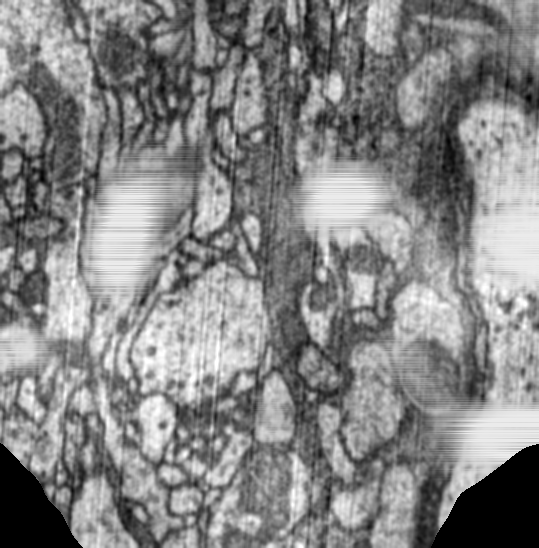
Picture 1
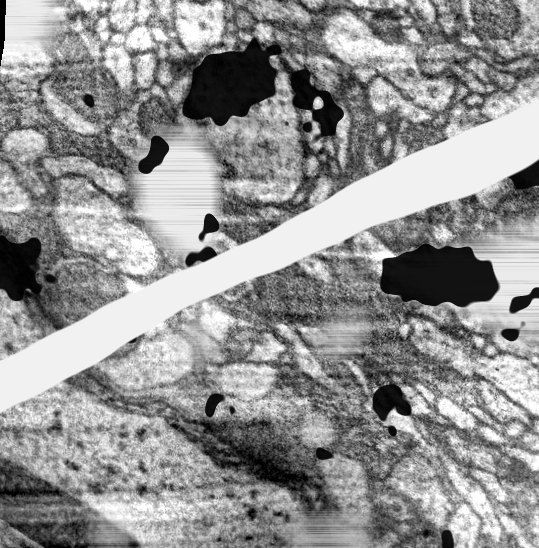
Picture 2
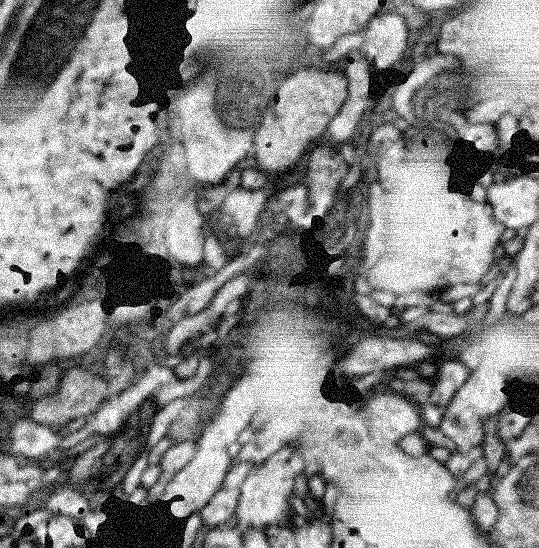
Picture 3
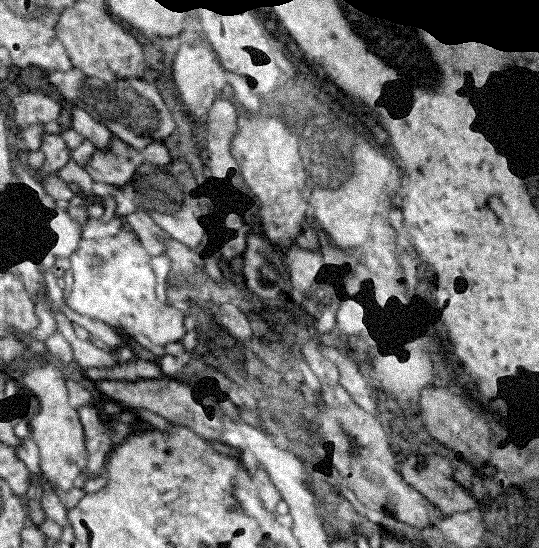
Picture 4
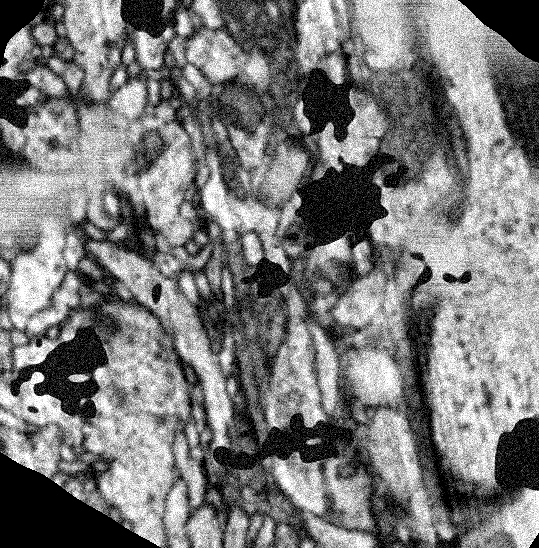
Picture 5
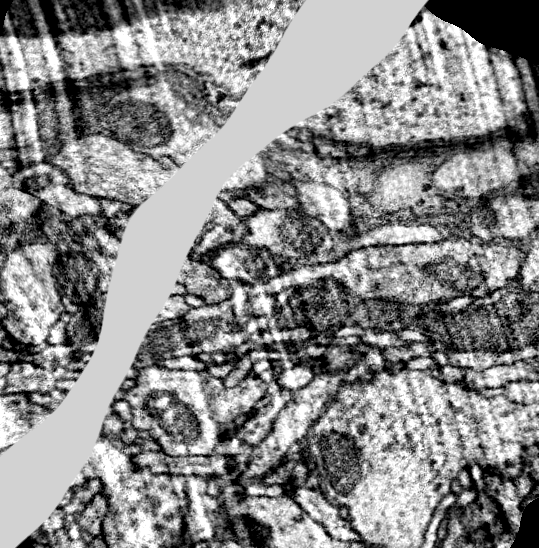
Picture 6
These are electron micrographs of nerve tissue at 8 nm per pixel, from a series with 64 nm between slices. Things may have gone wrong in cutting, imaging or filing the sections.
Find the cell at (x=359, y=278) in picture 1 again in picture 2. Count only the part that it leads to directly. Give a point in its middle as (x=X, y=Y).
(x=239, y=337)

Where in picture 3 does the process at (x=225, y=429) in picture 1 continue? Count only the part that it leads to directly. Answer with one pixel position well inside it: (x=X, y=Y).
(x=492, y=109)

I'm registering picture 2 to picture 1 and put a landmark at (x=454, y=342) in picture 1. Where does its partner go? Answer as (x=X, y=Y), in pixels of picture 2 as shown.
(x=115, y=370)

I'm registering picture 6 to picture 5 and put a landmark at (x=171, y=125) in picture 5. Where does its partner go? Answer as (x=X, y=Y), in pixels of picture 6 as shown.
(x=136, y=382)

